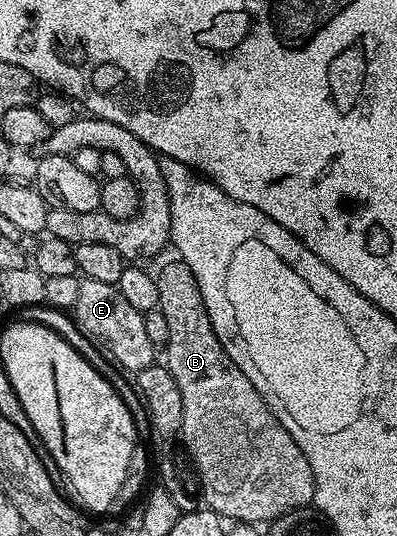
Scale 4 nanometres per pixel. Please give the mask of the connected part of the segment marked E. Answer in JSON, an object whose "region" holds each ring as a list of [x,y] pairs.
{"region":[[[81,279],[79,297],[71,309],[71,316],[85,335],[90,335],[125,371],[136,373],[154,366],[155,346],[147,337],[143,312],[134,307],[119,293],[116,283]]]}

